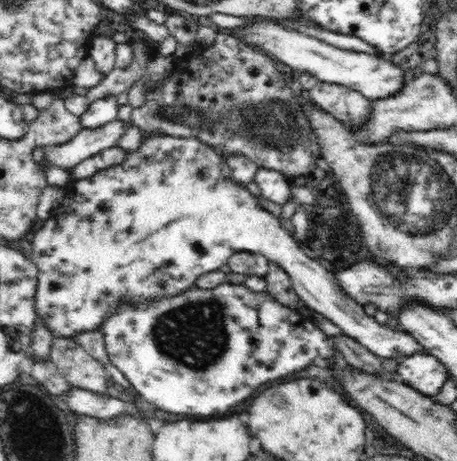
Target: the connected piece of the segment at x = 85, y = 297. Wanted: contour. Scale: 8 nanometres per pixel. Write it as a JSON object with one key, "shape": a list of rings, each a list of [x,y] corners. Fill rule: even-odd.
{"shape":[[[143,131],[143,144],[139,146],[139,150],[133,153],[127,153],[127,158],[123,164],[115,164],[115,166],[107,167],[105,170],[100,170],[92,174],[89,178],[80,180],[72,180],[65,187],[65,197],[57,209],[54,209],[53,214],[46,220],[45,224],[37,230],[33,239],[26,244],[25,249],[29,257],[37,265],[38,268],[38,283],[36,286],[35,310],[39,316],[39,320],[44,324],[55,336],[74,338],[79,332],[91,332],[91,330],[99,330],[101,325],[111,314],[117,312],[121,302],[128,304],[143,304],[143,302],[153,302],[153,300],[163,300],[167,296],[174,296],[185,292],[187,288],[193,287],[195,281],[208,273],[219,271],[222,266],[228,264],[229,257],[232,254],[247,251],[266,256],[270,262],[279,264],[281,269],[289,276],[292,282],[292,288],[300,297],[300,300],[313,311],[321,313],[325,318],[328,318],[333,324],[343,329],[345,335],[359,341],[365,349],[369,349],[378,357],[384,358],[404,358],[414,355],[415,353],[425,353],[423,348],[409,333],[399,330],[392,323],[389,325],[380,325],[375,321],[374,317],[369,316],[363,310],[363,305],[355,302],[342,288],[335,279],[335,274],[331,270],[327,270],[323,264],[313,258],[309,258],[303,247],[297,241],[292,233],[287,231],[279,219],[271,212],[261,208],[258,203],[258,198],[250,194],[249,191],[242,185],[238,185],[232,178],[223,176],[221,172],[221,162],[223,158],[212,147],[199,141],[197,138],[182,138],[173,137],[171,135],[161,135],[148,133]]]}

